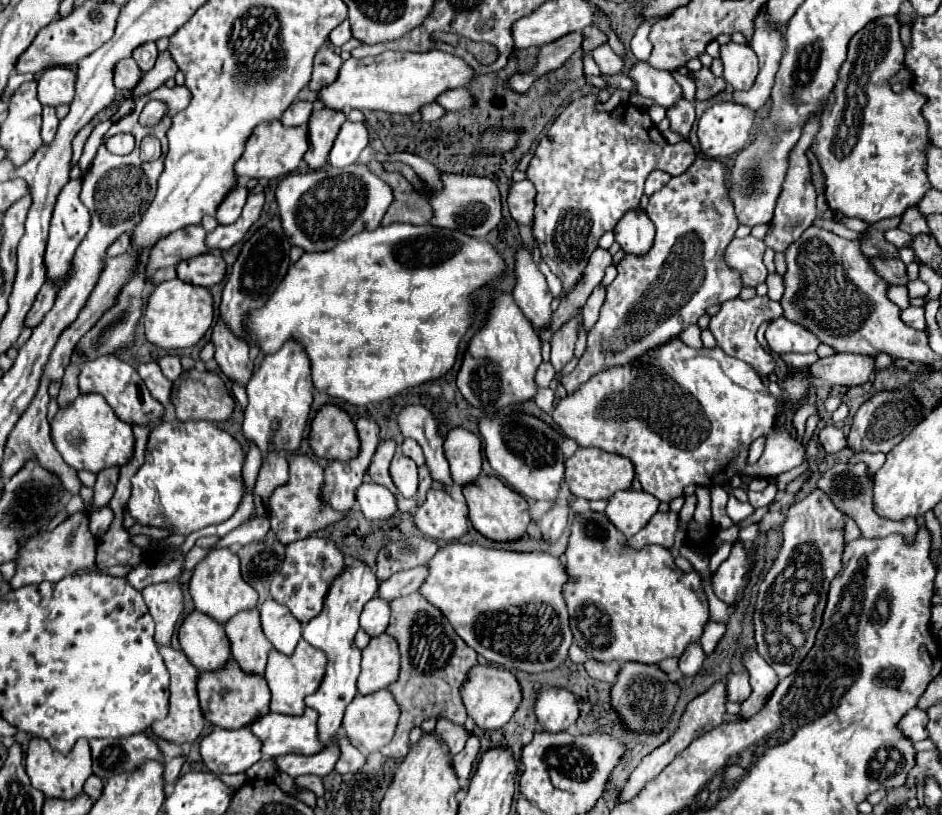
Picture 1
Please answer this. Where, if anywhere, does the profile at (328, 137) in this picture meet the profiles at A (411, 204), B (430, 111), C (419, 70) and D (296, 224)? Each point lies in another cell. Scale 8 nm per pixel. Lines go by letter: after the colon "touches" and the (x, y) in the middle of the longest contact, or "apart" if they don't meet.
A: apart
B: apart
C: touches (332, 109)
D: touches (317, 169)

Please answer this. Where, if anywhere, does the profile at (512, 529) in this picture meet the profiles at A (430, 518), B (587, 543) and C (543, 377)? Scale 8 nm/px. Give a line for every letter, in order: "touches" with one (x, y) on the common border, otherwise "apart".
A: touches (468, 514)
B: apart
C: apart

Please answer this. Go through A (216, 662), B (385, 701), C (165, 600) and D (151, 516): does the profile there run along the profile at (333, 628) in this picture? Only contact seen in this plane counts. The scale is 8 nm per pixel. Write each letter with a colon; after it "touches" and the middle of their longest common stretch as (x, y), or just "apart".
A: apart
B: touches (345, 710)
C: apart
D: apart

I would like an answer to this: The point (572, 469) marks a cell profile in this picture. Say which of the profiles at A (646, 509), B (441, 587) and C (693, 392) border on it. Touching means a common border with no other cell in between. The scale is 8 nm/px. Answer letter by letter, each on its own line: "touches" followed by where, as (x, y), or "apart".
A: touches (618, 491)
B: apart
C: touches (613, 453)

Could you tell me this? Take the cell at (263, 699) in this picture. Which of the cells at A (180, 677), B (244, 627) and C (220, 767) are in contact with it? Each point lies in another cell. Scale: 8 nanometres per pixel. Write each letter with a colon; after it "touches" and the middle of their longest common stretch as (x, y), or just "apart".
A: touches (198, 699)
B: touches (245, 671)
C: touches (231, 729)

